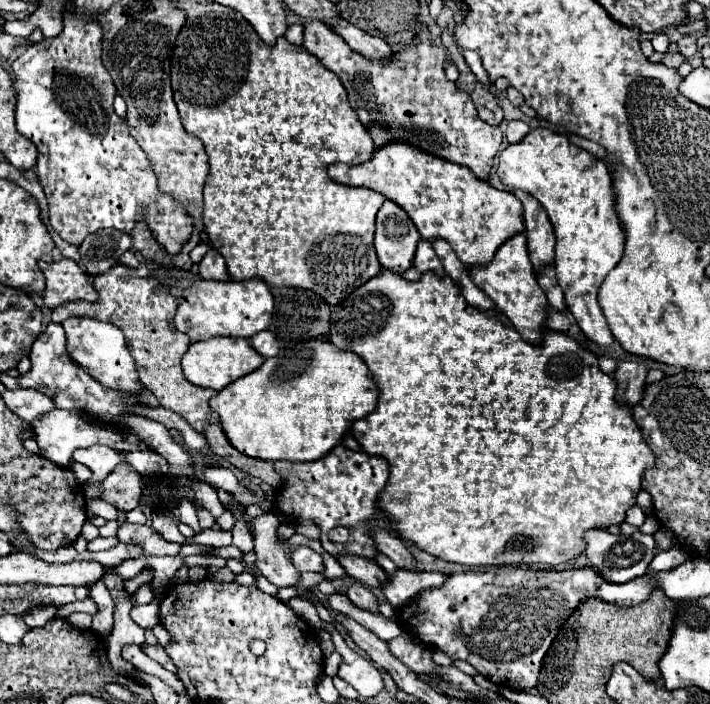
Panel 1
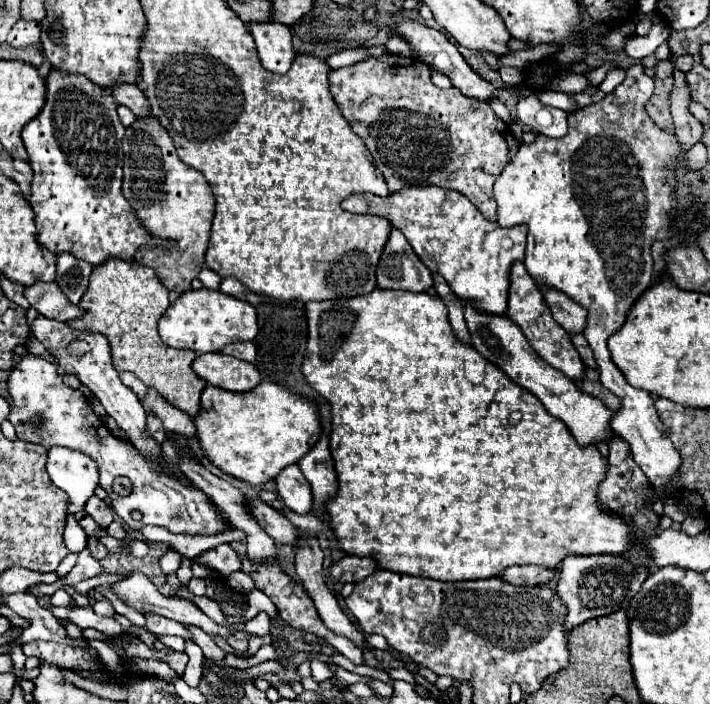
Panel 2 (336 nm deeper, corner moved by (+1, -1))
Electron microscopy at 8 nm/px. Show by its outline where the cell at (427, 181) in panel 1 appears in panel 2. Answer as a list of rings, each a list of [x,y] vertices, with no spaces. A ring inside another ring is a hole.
[[[405,187],[387,197],[373,193],[357,193],[343,199],[341,207],[351,213],[381,215],[397,227],[419,259],[431,269],[443,275],[451,291],[461,299],[477,301],[481,311],[505,313],[507,311],[507,289],[509,269],[513,261],[521,261],[527,245],[525,225],[499,227],[487,221],[481,211],[459,191],[443,187]]]

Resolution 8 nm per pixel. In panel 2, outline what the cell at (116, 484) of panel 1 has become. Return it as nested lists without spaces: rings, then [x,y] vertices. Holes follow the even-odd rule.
[[[153,413],[147,415],[147,429],[145,429],[145,433],[147,433],[151,439],[155,439],[157,443],[163,443],[163,441],[167,439],[165,429],[161,427],[161,421],[159,421]]]

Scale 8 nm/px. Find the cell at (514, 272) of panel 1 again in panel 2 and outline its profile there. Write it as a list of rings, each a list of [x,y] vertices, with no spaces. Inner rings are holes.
[[[515,261],[511,265],[511,275],[509,275],[511,287],[509,287],[509,305],[507,305],[507,317],[513,319],[521,331],[525,333],[529,345],[539,353],[539,357],[543,361],[547,361],[551,367],[555,367],[557,371],[561,371],[563,375],[567,375],[569,379],[581,379],[583,377],[583,361],[577,353],[577,349],[573,347],[569,333],[553,319],[539,285],[533,281],[533,277],[527,273],[525,265],[521,261]],[[535,291],[535,293],[533,293]]]

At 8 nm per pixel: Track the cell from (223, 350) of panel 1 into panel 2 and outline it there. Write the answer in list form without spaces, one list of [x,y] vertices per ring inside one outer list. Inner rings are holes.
[[[221,351],[199,355],[193,361],[191,369],[209,385],[217,385],[229,391],[249,391],[261,381],[259,371],[253,363],[225,355]]]

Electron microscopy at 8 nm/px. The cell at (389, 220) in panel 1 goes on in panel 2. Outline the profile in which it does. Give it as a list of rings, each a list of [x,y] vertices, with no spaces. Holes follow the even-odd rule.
[[[391,229],[377,265],[377,285],[381,289],[427,291],[433,285],[431,271],[417,259],[401,231]]]

